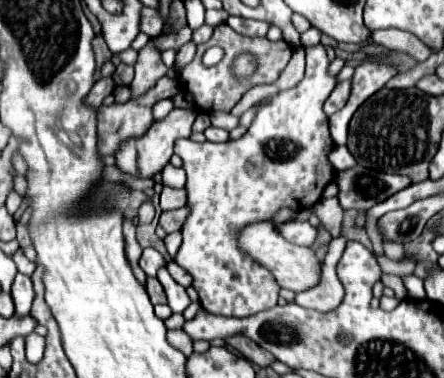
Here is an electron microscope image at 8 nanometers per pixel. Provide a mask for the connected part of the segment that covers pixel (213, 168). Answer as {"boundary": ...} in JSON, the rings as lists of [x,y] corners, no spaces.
{"boundary":[[[322,45],[306,47],[306,75],[304,75],[304,79],[302,79],[296,87],[292,87],[292,89],[288,89],[288,91],[280,91],[280,93],[276,93],[276,95],[266,97],[266,103],[260,105],[260,109],[256,111],[254,121],[252,121],[252,125],[248,127],[246,135],[242,135],[242,137],[236,139],[236,141],[226,141],[226,143],[210,143],[210,141],[206,141],[206,143],[194,143],[194,141],[190,141],[190,139],[178,139],[178,141],[176,141],[174,153],[178,153],[178,155],[182,157],[182,161],[184,161],[184,171],[186,171],[186,175],[188,175],[186,191],[188,191],[190,215],[188,215],[184,227],[182,227],[184,241],[182,241],[182,247],[178,249],[174,261],[176,261],[182,269],[186,269],[186,271],[192,275],[192,279],[194,279],[194,281],[192,281],[192,287],[194,287],[194,289],[198,291],[198,295],[200,295],[200,305],[202,305],[208,313],[212,313],[212,315],[248,317],[248,315],[260,313],[260,311],[264,311],[264,309],[270,309],[270,307],[274,307],[274,305],[278,303],[278,291],[280,291],[278,283],[274,281],[274,277],[270,275],[268,269],[262,269],[262,267],[256,265],[250,257],[246,257],[244,253],[240,253],[240,249],[238,249],[238,245],[236,245],[236,237],[238,237],[238,231],[240,231],[244,225],[254,223],[254,221],[266,221],[266,219],[270,219],[280,207],[292,207],[292,209],[296,209],[296,211],[302,211],[302,209],[306,209],[306,207],[312,207],[312,205],[322,197],[324,187],[334,179],[334,167],[332,167],[330,161],[328,161],[328,153],[332,151],[334,143],[330,141],[328,117],[326,117],[326,113],[322,111],[322,105],[324,105],[324,101],[330,97],[330,93],[332,93],[332,89],[336,87],[338,81],[336,81],[334,75],[328,73],[328,67],[330,67],[330,59],[328,59],[326,49],[324,49]]]}

